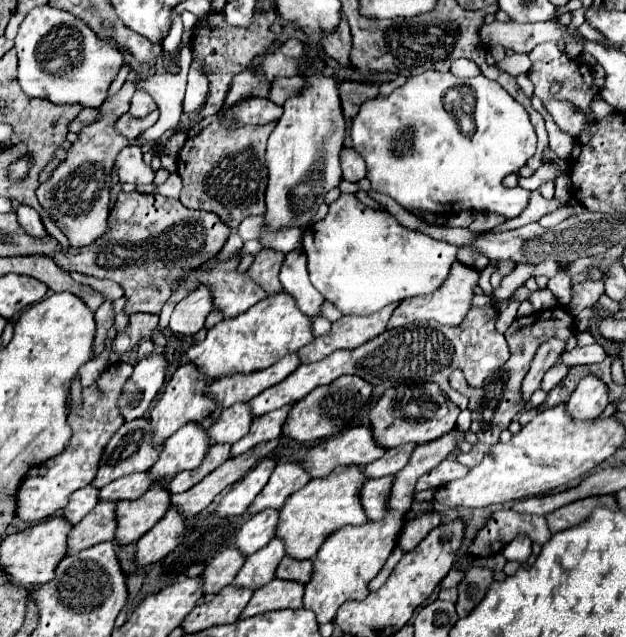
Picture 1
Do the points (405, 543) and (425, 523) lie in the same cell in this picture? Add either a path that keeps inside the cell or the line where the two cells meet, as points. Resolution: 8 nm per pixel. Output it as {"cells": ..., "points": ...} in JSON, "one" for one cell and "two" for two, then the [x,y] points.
{"cells":"one","points":[[414,532]]}

